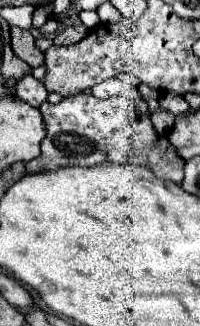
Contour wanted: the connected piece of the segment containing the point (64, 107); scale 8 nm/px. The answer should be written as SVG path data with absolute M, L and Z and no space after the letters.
M88 93L64 97L60 103L50 105L42 103L40 113L46 123L46 137L42 141L42 153L38 159L32 159L26 165L26 173L40 173L40 171L54 171L60 167L92 167L98 163L130 163L136 167L146 167L150 169L158 179L172 181L176 185L182 183L182 171L184 171L184 159L176 153L172 143L168 141L166 135L160 135L154 131L152 121L144 115L138 113L136 107L122 97L112 97L112 99L96 99Z

